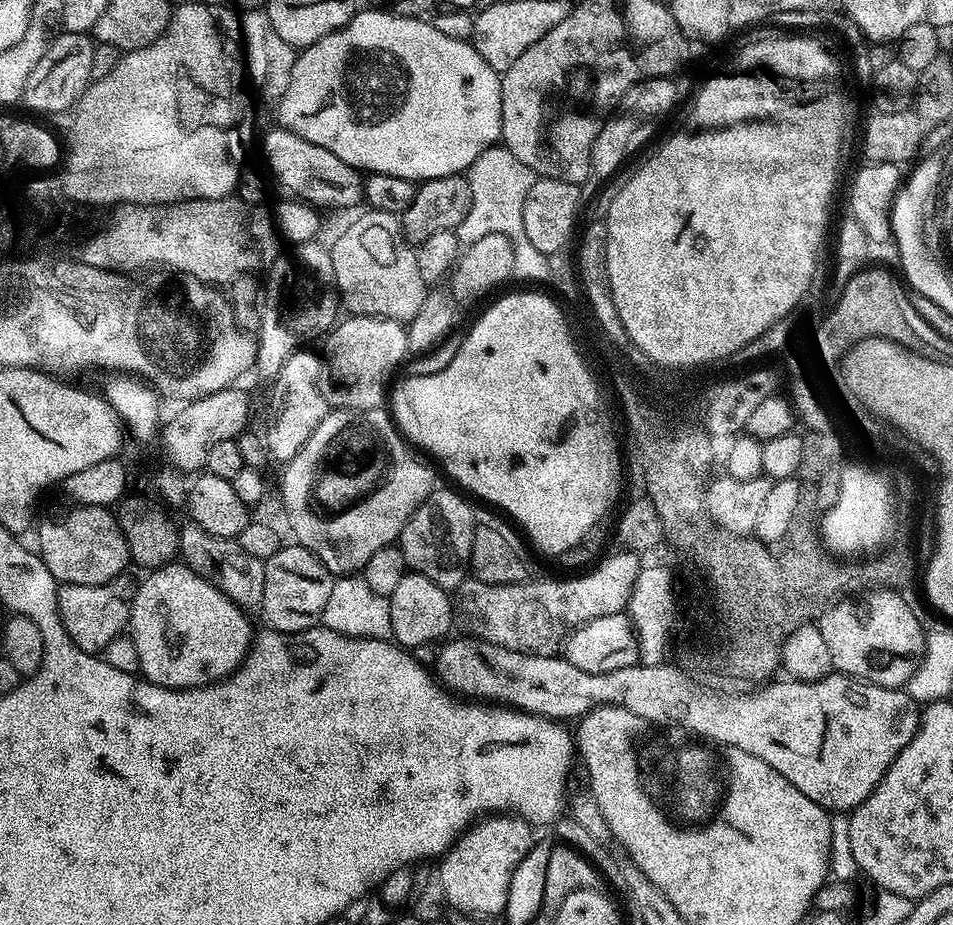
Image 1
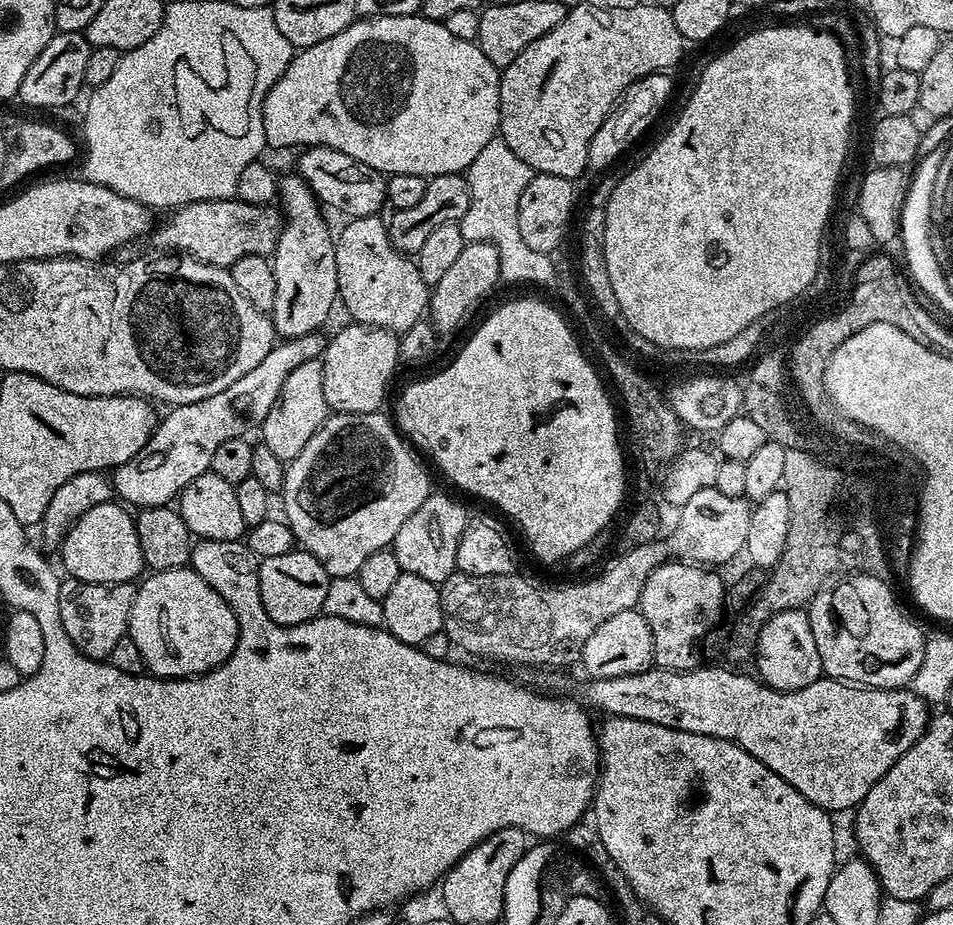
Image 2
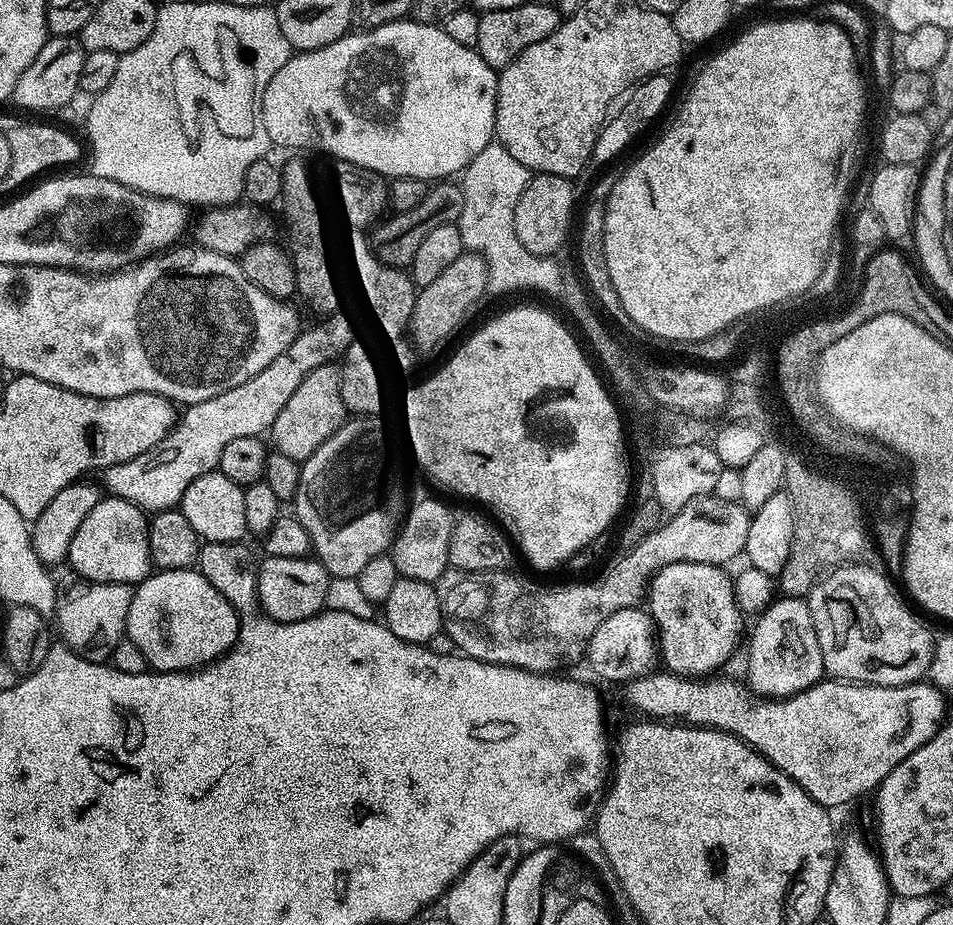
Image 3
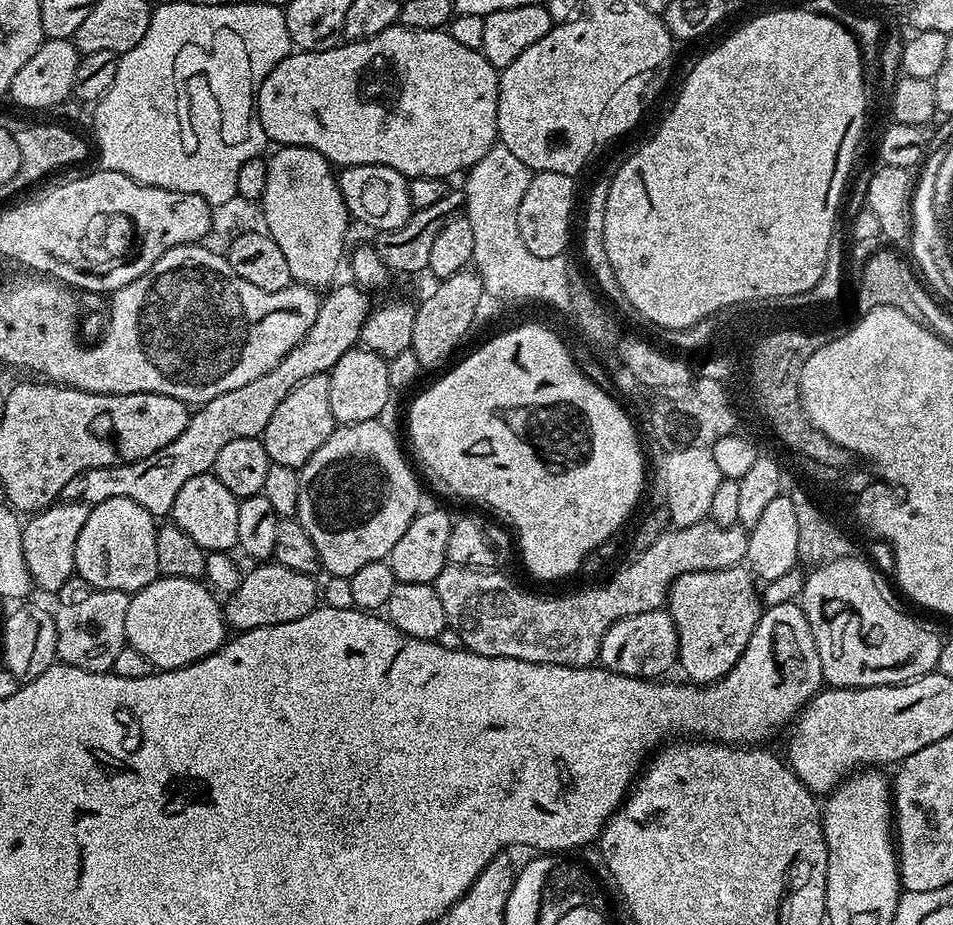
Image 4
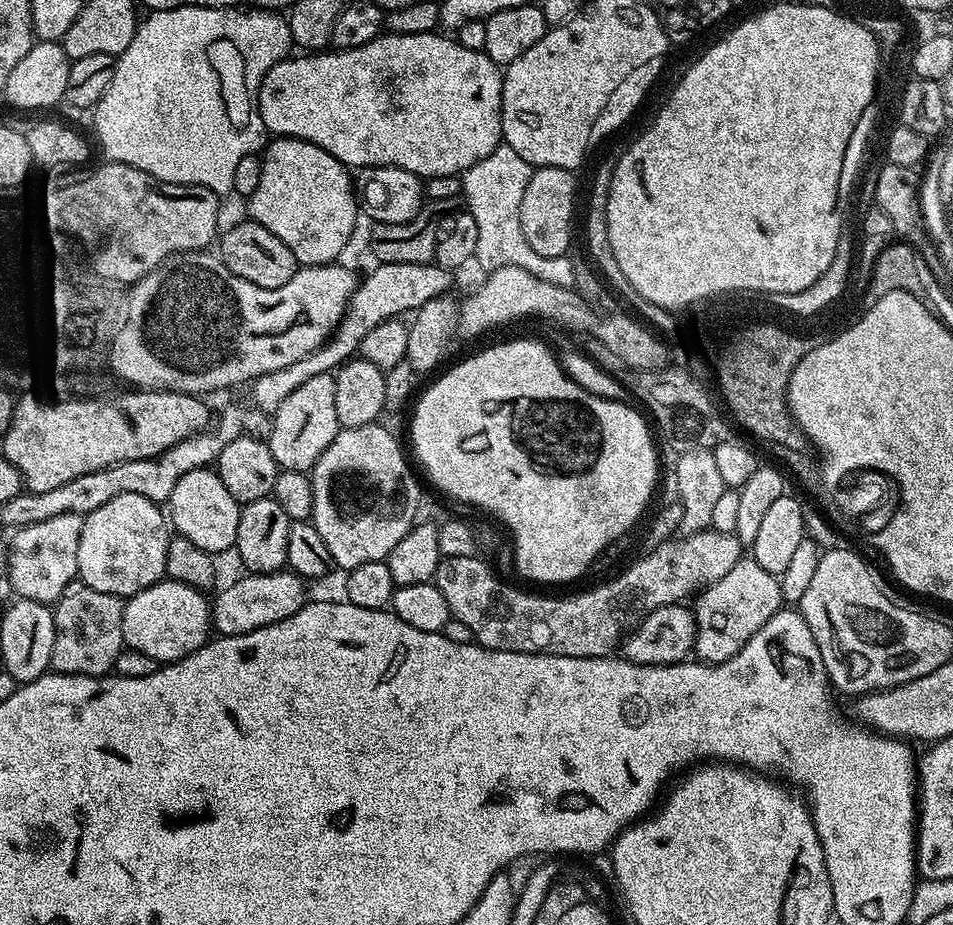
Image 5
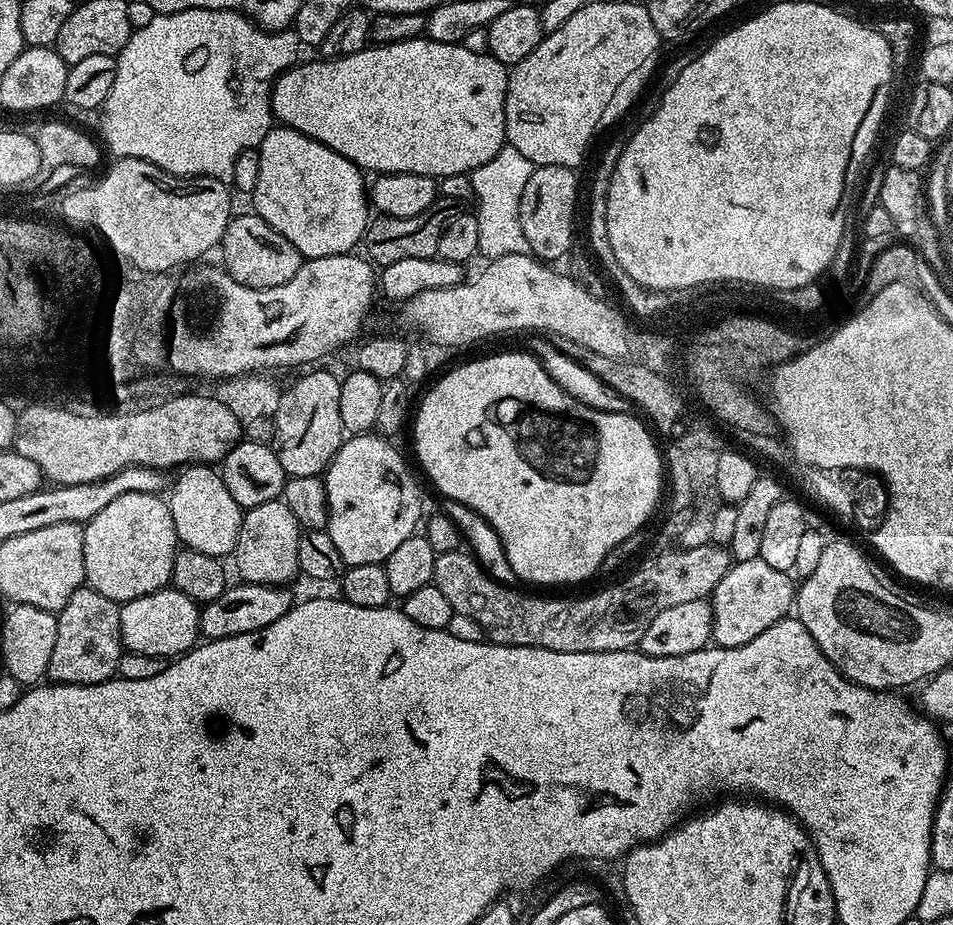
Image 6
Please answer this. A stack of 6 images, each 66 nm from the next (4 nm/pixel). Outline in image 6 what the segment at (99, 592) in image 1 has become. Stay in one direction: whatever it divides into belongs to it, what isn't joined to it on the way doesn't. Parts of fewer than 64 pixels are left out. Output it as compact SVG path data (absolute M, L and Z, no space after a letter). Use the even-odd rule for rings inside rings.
M81 586L70 594L70 602L56 616L58 638L54 638L54 650L48 663L49 681L57 684L104 684L117 675L116 667L122 651L120 642L120 605L98 594L98 590Z

